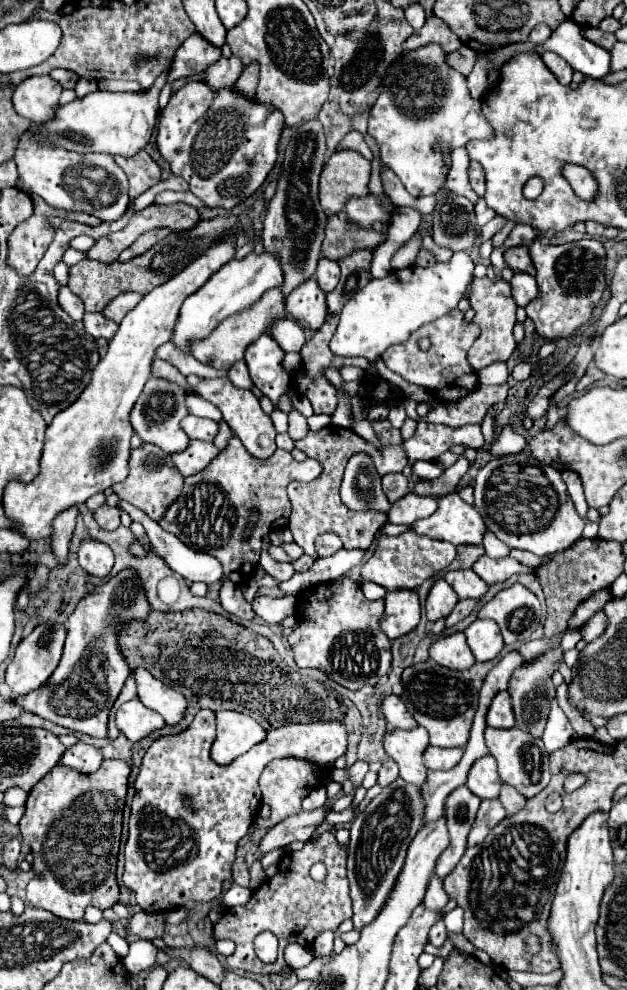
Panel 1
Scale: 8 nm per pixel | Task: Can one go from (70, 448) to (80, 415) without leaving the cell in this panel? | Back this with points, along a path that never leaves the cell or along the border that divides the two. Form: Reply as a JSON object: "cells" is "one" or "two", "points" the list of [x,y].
{"cells":"one","points":[[83,435]]}

